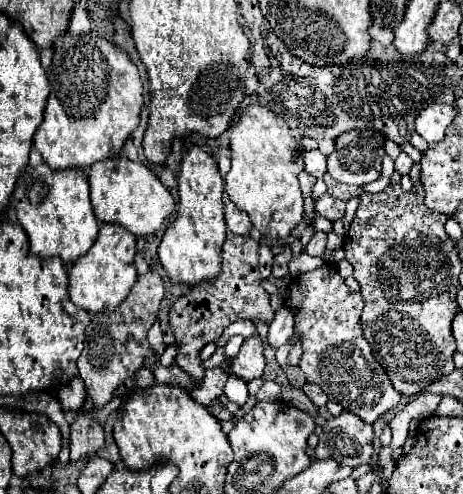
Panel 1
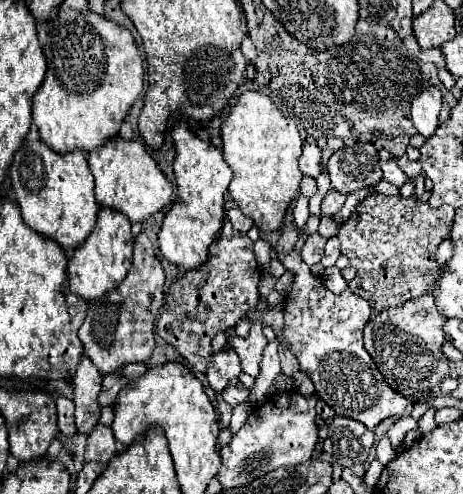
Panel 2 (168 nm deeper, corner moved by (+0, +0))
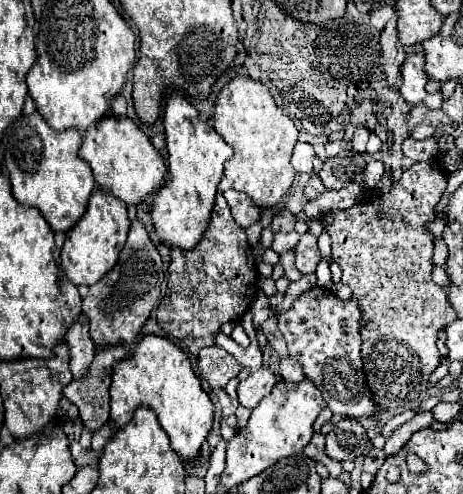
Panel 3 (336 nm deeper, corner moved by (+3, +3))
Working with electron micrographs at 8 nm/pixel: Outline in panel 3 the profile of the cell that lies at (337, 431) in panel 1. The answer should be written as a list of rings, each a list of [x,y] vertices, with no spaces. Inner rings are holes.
[[[341,419],[333,425],[333,431],[327,433],[325,453],[335,461],[355,461],[357,457],[361,457],[365,453],[367,445],[369,445],[369,439],[367,439],[367,433],[365,433],[363,425],[355,419]]]

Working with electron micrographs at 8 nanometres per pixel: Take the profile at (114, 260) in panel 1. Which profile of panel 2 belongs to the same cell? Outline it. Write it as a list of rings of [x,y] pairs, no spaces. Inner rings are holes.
[[[100,210],[92,234],[82,246],[76,248],[74,256],[68,262],[70,292],[84,298],[86,302],[92,302],[114,290],[126,278],[132,266],[132,244],[134,238],[130,234],[130,220],[116,210]]]

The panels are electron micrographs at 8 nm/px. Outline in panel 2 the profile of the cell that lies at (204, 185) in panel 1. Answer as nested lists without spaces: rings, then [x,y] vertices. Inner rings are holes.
[[[176,126],[172,136],[178,152],[174,160],[178,194],[158,232],[160,254],[184,270],[196,270],[196,266],[206,262],[208,248],[218,240],[218,230],[224,222],[224,194],[232,180],[232,170],[226,166],[222,150],[214,148],[206,140],[200,140],[186,126]]]

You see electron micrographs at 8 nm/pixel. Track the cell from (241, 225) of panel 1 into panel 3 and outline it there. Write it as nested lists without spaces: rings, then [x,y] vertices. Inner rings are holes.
[[[227,189],[227,191],[223,191],[223,195],[225,195],[225,199],[231,207],[233,219],[239,223],[239,227],[249,227],[255,221],[259,221],[261,209],[257,207],[257,203],[249,195],[239,193],[235,189]]]

